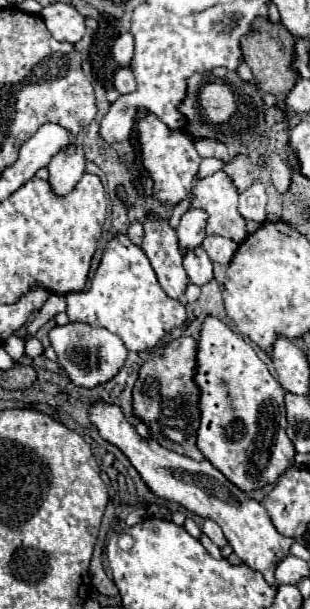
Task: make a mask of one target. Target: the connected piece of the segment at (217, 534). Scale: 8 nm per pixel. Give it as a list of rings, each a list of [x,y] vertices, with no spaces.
[[[206,519],[204,521],[204,527],[202,527],[202,533],[204,535],[208,535],[220,549],[222,547],[226,547],[228,545],[228,541],[226,541],[226,537],[224,537],[224,533],[222,533],[222,529],[214,523],[214,521],[210,521],[210,519]]]

